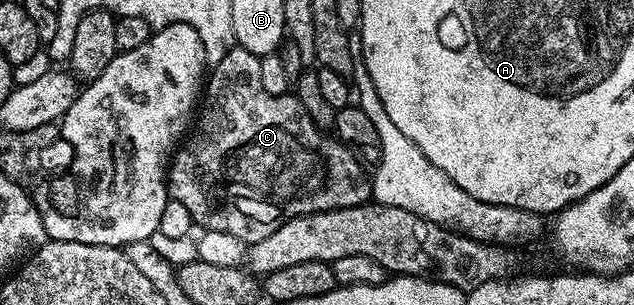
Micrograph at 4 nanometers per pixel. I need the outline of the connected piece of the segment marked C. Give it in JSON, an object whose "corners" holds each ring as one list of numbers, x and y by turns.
{"corners":[[235,45,231,51,224,53,220,62,213,64,212,70,204,83,204,98,201,100,196,122,189,134,185,136,184,142,175,150,169,160,168,195,170,199,180,201,188,209,193,222,199,228,207,231,219,231,220,233,232,233,232,237,240,237,240,241,249,245,268,237,268,233,276,233,276,229,280,229,280,225,284,225,289,219,295,219,301,215,310,215,311,213,320,213,321,211,359,207,361,203,371,202,372,179,367,168,363,167,362,162,337,137,318,128,313,123,296,94,273,95,268,93,268,89,264,89,264,85,260,81,260,57,256,53,248,53,248,49]]}

